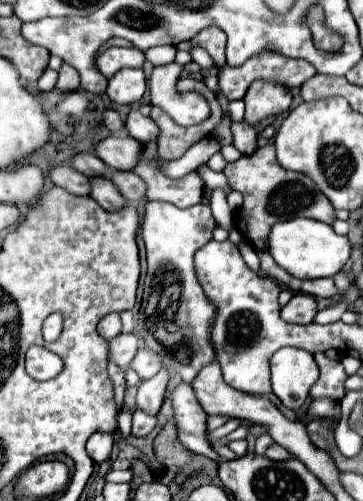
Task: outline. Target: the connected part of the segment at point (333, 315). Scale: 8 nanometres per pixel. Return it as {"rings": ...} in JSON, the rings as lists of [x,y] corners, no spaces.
{"rings":[[[337,304],[337,306],[331,306],[331,308],[325,308],[321,312],[317,312],[317,316],[313,318],[317,324],[331,324],[331,322],[337,322],[341,320],[341,314],[345,312],[347,308],[343,304]]]}

